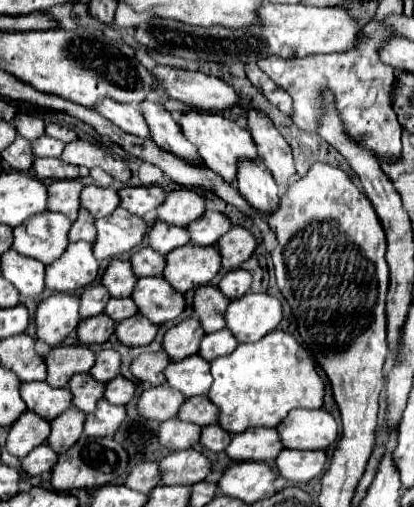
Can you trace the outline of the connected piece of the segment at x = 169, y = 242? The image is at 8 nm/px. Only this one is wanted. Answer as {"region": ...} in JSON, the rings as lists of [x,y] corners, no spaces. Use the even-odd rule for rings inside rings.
{"region":[[[156,221],[148,233],[148,245],[162,255],[166,255],[168,251],[172,251],[180,245],[186,245],[186,243],[190,243],[190,239],[188,239],[188,231],[184,227],[168,225],[162,221]]]}

